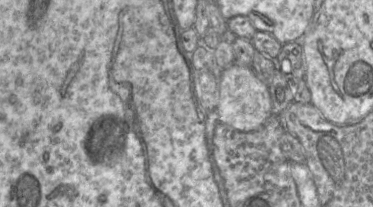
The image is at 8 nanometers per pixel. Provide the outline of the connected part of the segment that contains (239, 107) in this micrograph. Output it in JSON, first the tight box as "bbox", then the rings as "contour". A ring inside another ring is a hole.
{"bbox":[216,64,273,132],"contour":[[[232,64],[219,70],[219,101],[216,112],[219,121],[243,132],[260,129],[273,115],[269,87],[261,81],[251,67]]]}

